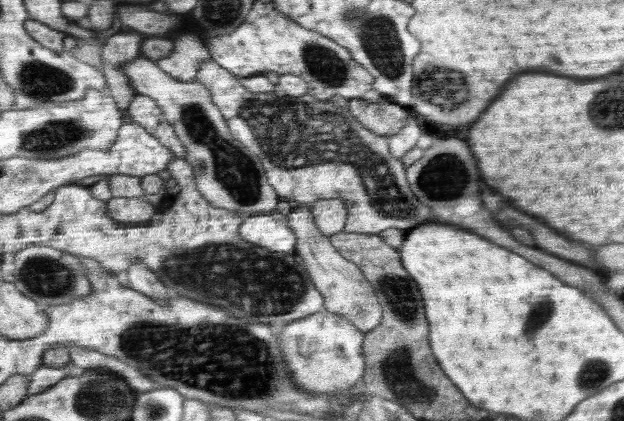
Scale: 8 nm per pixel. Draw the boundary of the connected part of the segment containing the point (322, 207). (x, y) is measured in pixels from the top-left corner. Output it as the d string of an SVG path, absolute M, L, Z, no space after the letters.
M320 199L310 208L312 217L314 217L314 226L326 237L344 230L347 218L344 199Z

